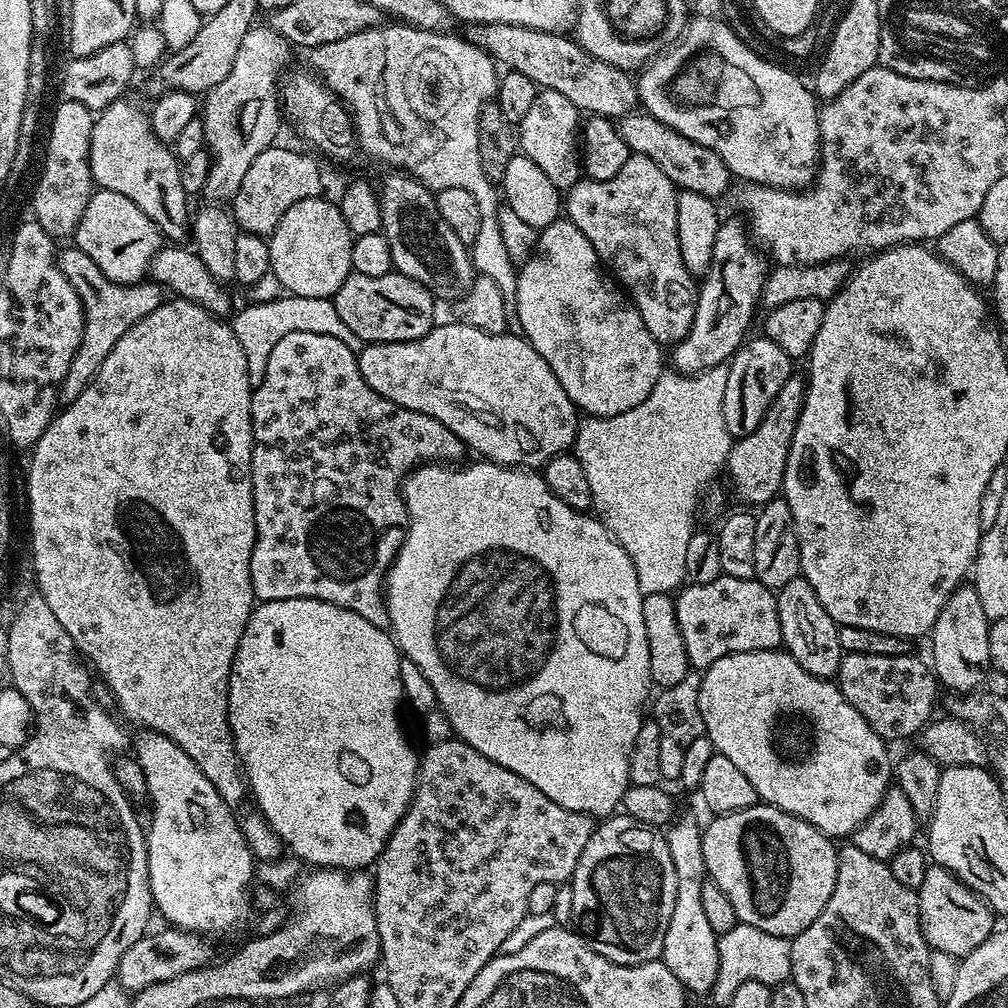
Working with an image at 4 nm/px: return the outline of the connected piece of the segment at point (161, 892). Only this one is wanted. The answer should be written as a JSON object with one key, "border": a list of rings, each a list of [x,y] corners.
{"border":[[[151,730],[137,731],[136,736],[136,752],[134,759],[140,763],[140,768],[144,772],[146,778],[147,799],[152,799],[152,825],[147,825],[146,839],[148,841],[148,877],[150,878],[150,890],[152,891],[152,902],[157,913],[160,912],[165,916],[169,925],[183,928],[185,932],[195,932],[197,934],[209,934],[208,932],[224,932],[227,928],[232,928],[244,915],[248,912],[248,883],[254,880],[254,861],[252,859],[252,851],[250,846],[246,846],[246,838],[242,838],[242,830],[240,829],[240,821],[234,815],[232,809],[226,806],[226,802],[218,794],[218,790],[210,782],[210,778],[206,778],[206,774],[202,774],[202,770],[198,770],[198,766],[194,766],[194,762],[190,762],[190,758],[186,754],[186,750],[182,750],[182,746],[178,746],[174,742],[170,742],[170,738],[166,738],[162,734]]]}

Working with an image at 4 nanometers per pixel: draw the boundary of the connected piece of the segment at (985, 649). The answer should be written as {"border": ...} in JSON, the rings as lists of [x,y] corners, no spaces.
{"border":[[[975,586],[955,588],[942,606],[942,614],[934,622],[930,633],[932,640],[932,660],[930,667],[936,673],[937,681],[949,688],[949,693],[963,694],[975,692],[990,673],[990,621],[986,610],[982,610],[982,598],[978,598]]]}

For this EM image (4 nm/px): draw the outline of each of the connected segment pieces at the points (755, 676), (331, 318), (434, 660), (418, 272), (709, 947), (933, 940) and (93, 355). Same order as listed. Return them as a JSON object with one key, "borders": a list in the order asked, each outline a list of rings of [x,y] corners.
{"borders":[[[[767,648],[718,658],[703,669],[698,706],[702,710],[704,731],[717,753],[730,758],[750,778],[757,797],[810,822],[810,826],[828,836],[851,837],[888,793],[894,776],[893,761],[888,761],[889,745],[846,702],[839,683],[806,674],[786,651]]],[[[291,294],[281,295],[282,298],[258,302],[239,310],[235,313],[236,318],[232,320],[232,329],[235,337],[241,343],[243,354],[246,357],[247,377],[250,378],[252,386],[260,385],[265,377],[266,365],[269,356],[278,341],[288,333],[316,333],[325,334],[341,339],[350,346],[357,356],[364,349],[364,340],[358,338],[356,334],[347,326],[346,322],[339,318],[335,301],[330,298],[302,298]]],[[[483,458],[477,459],[475,462],[477,464],[465,463],[463,466],[449,466],[444,462],[421,464],[419,468],[412,469],[402,481],[404,509],[408,511],[408,522],[404,541],[399,550],[396,551],[396,558],[392,561],[392,566],[388,569],[386,577],[386,603],[391,635],[396,641],[396,647],[403,655],[410,658],[410,662],[414,662],[418,666],[418,670],[422,670],[426,682],[430,682],[430,686],[434,688],[437,705],[440,711],[446,714],[453,733],[459,739],[474,746],[474,750],[478,750],[478,754],[486,754],[486,758],[490,758],[490,762],[498,762],[498,766],[506,766],[510,770],[514,770],[514,774],[526,778],[526,782],[538,786],[538,790],[542,790],[542,794],[546,794],[546,798],[558,802],[558,806],[566,806],[566,810],[574,810],[575,812],[587,812],[593,818],[607,818],[621,807],[624,792],[630,786],[628,779],[630,750],[634,746],[634,738],[638,738],[638,730],[641,722],[646,718],[646,705],[650,700],[650,692],[648,696],[648,688],[650,689],[652,678],[650,674],[650,650],[646,642],[646,622],[642,622],[642,602],[645,595],[638,586],[638,574],[634,570],[634,564],[630,562],[630,556],[626,554],[626,550],[622,550],[620,543],[606,530],[604,523],[595,515],[579,512],[566,506],[566,502],[562,502],[553,494],[550,486],[546,486],[543,475],[539,471],[509,468],[502,464],[493,464],[491,460]]],[[[392,170],[387,174],[389,176],[382,177],[380,184],[378,183],[380,231],[388,243],[393,269],[406,274],[406,278],[410,278],[415,284],[421,284],[425,290],[432,293],[433,297],[441,301],[444,299],[455,302],[461,299],[474,279],[469,249],[460,241],[458,234],[454,234],[450,226],[446,226],[446,222],[438,214],[435,195],[429,188],[422,186],[422,182],[418,182],[403,170]]],[[[688,816],[678,820],[666,832],[670,858],[674,862],[676,871],[676,893],[674,894],[674,914],[670,914],[670,926],[666,926],[662,959],[664,965],[670,970],[670,974],[678,978],[678,982],[685,990],[689,993],[708,994],[711,993],[714,982],[718,978],[716,946],[718,937],[714,930],[710,930],[710,922],[707,921],[702,906],[702,886],[708,875],[706,862],[702,858],[702,838],[700,837],[702,828]]],[[[929,863],[926,878],[916,892],[920,911],[920,929],[933,953],[945,952],[948,956],[969,956],[994,931],[994,913],[985,900],[971,892],[953,872],[940,864]]],[[[69,246],[68,249],[61,251],[58,256],[58,265],[64,277],[74,286],[78,298],[82,302],[84,311],[84,329],[82,330],[82,342],[70,362],[70,370],[66,378],[60,384],[58,393],[59,399],[64,404],[74,402],[82,390],[94,378],[94,374],[106,362],[106,354],[114,350],[114,342],[134,326],[146,314],[158,310],[158,306],[163,304],[166,299],[166,292],[163,287],[155,282],[141,282],[139,284],[119,284],[113,280],[108,280],[98,266],[81,248]]]]}

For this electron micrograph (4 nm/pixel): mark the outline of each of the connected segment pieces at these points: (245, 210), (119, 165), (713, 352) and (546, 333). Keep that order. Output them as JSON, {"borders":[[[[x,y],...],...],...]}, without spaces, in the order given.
{"borders":[[[[280,147],[262,150],[262,154],[254,158],[250,170],[246,170],[246,178],[242,178],[238,194],[230,201],[232,218],[239,231],[271,237],[278,222],[282,222],[282,214],[286,214],[286,210],[290,210],[294,202],[302,202],[302,198],[314,198],[325,191],[315,155],[307,156],[304,152]]],[[[121,98],[99,109],[90,138],[90,170],[97,189],[114,190],[114,194],[130,198],[130,202],[134,202],[134,206],[138,206],[138,210],[142,210],[142,214],[158,226],[161,237],[180,242],[183,236],[185,239],[189,235],[189,197],[180,181],[176,153],[152,133],[149,113],[131,104],[128,98]]],[[[725,219],[718,230],[718,238],[714,238],[714,258],[698,284],[694,322],[687,338],[679,340],[671,349],[670,364],[677,372],[705,372],[707,368],[728,364],[749,335],[748,326],[760,304],[764,278],[770,268],[764,265],[765,257],[750,243],[749,229],[741,221],[740,224]]],[[[567,218],[539,229],[535,251],[519,265],[514,320],[520,323],[519,331],[524,339],[546,358],[546,366],[554,370],[572,403],[581,413],[590,416],[617,416],[626,410],[634,410],[638,402],[646,402],[650,390],[654,390],[654,382],[658,382],[666,368],[665,357],[664,360],[660,357],[662,345],[652,337],[650,330],[646,330],[642,314],[606,275],[600,255],[594,246],[590,246],[586,234]]]]}

